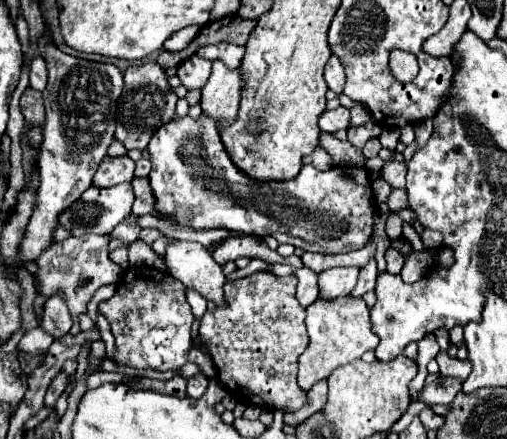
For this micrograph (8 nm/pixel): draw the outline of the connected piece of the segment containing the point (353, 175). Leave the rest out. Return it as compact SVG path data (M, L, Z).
M200 115L198 119L192 119L192 117L174 117L170 123L162 125L162 129L158 129L154 133L154 137L150 139L150 145L148 145L148 153L150 153L150 161L152 161L152 171L150 171L150 185L152 185L152 191L156 195L156 201L158 201L158 209L168 209L170 211L170 217L176 217L178 211L188 211L190 213L190 221L180 221L188 227L194 227L194 229L230 229L230 231L238 231L238 233L244 233L244 235L254 235L254 237L266 237L266 235L272 235L278 243L290 243L294 247L300 247L302 251L312 251L312 253L322 253L322 255L338 255L338 253L348 253L348 251L356 251L356 249L362 249L370 243L370 237L374 233L374 193L372 193L372 187L370 187L370 175L364 167L346 167L346 165L336 165L328 171L318 171L316 167L312 165L304 165L302 171L298 173L296 179L288 181L288 183L258 183L250 177L246 177L228 157L220 137L218 137L218 127L216 127L216 121L210 119L208 115Z

